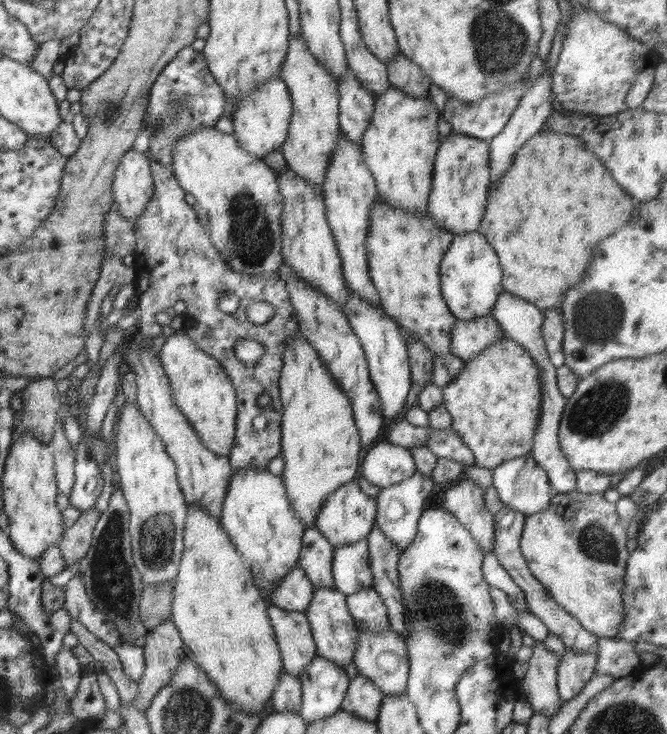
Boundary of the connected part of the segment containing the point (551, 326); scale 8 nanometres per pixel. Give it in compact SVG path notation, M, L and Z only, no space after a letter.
M544 309L543 322L540 327L541 338L547 342L547 353L551 364L558 369L564 366L565 356L561 343L563 342L563 319L558 309Z

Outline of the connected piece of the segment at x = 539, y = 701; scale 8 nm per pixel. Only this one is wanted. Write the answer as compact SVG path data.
M535 641L528 669L520 680L520 700L528 700L534 713L552 715L562 707L557 691L558 653Z

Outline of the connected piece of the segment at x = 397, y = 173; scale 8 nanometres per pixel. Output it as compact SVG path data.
M388 87L382 95L375 97L374 113L368 123L368 129L362 133L362 154L366 166L370 169L372 177L376 179L376 192L388 205L400 207L404 211L426 213L428 210L428 195L432 188L432 173L434 161L440 146L440 132L438 131L438 113L432 97L412 97L396 87Z

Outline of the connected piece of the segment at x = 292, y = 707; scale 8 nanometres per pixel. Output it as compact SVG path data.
M280 671L278 683L270 702L270 711L294 711L300 713L302 707L302 686L299 677Z

